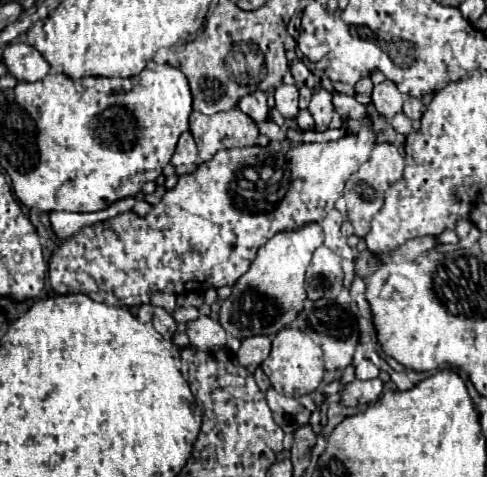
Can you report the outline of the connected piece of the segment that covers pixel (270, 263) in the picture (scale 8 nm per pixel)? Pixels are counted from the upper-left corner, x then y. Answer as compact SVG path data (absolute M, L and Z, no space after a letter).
M310 221L300 229L274 233L256 251L250 269L232 287L232 295L222 301L222 307L218 311L220 325L238 339L254 335L264 335L272 339L280 329L288 327L298 317L306 301L306 271L314 249L318 249L322 241L324 237L318 221Z

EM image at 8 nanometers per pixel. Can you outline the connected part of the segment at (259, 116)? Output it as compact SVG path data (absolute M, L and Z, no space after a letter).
M262 91L256 93L246 93L238 101L238 109L242 109L248 117L254 121L266 121L268 119L268 107L266 107L266 95Z

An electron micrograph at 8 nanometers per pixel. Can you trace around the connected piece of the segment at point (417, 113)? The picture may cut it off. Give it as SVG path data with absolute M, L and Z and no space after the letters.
M406 97L406 103L404 103L404 113L410 117L410 119L420 119L424 115L424 103L422 99L416 99L416 97Z

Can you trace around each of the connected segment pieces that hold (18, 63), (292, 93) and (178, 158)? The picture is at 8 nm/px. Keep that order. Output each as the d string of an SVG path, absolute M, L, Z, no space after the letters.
M10 43L2 51L4 67L8 75L18 81L42 81L50 73L50 65L26 43Z
M278 85L274 93L274 107L282 117L296 117L298 113L298 93L294 85Z
M186 131L178 137L178 143L176 143L176 151L172 155L172 165L178 167L178 165L194 165L198 161L198 153L196 153L196 145L194 145L194 139L192 139L192 133Z

